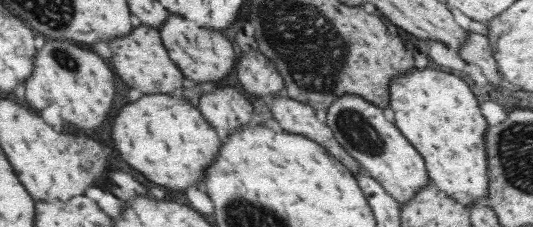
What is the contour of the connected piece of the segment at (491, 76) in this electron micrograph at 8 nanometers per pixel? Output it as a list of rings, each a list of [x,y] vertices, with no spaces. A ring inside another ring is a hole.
[[[468,31],[468,37],[458,49],[457,54],[461,60],[478,66],[486,82],[497,88],[497,84],[502,84],[502,82],[499,72],[495,72],[496,60],[491,56],[491,52],[487,36]]]

